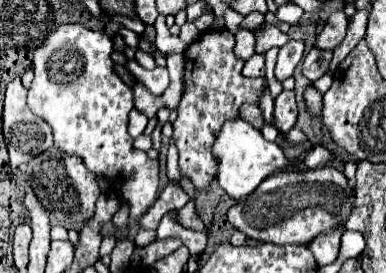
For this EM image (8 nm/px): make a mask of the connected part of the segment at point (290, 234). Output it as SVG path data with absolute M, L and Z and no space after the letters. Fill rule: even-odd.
M333 167L307 171L279 171L267 177L251 195L237 201L229 211L229 223L249 239L275 245L305 245L319 233L345 223L353 209L353 191L345 175ZM287 237L287 239L273 239Z

